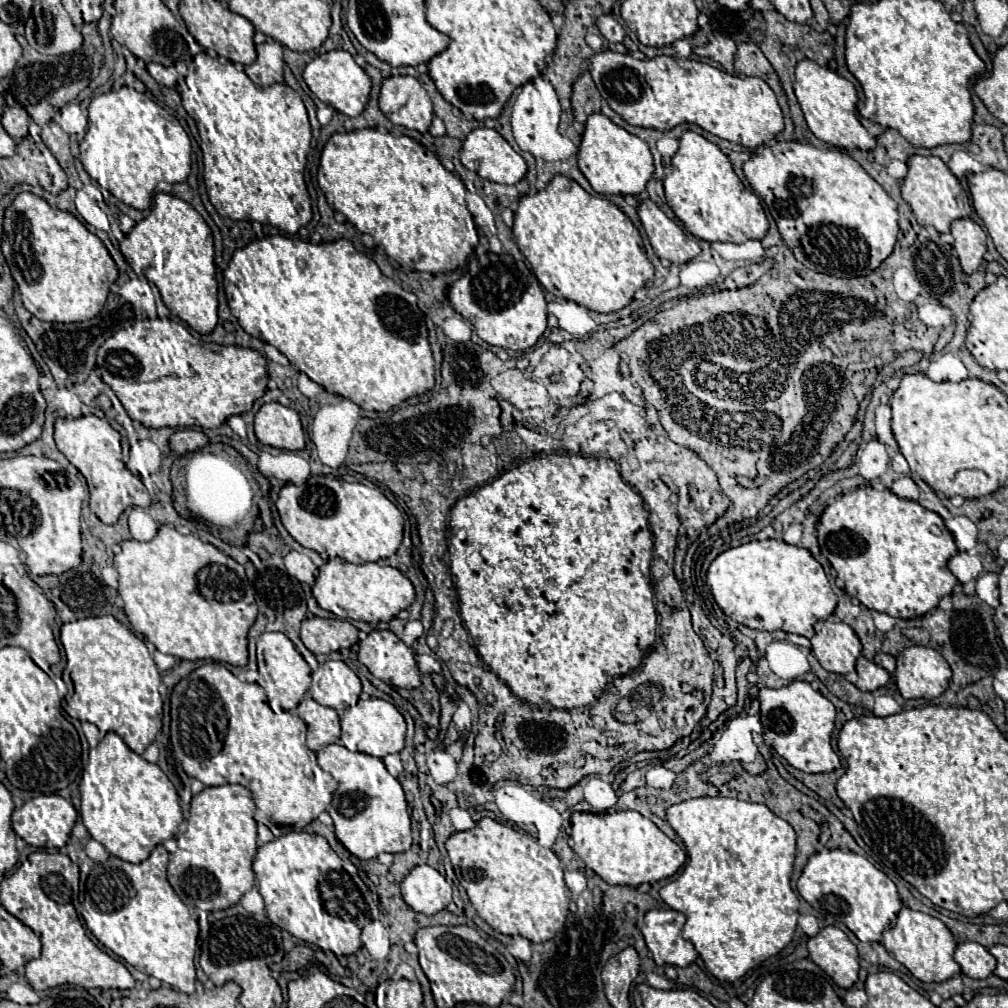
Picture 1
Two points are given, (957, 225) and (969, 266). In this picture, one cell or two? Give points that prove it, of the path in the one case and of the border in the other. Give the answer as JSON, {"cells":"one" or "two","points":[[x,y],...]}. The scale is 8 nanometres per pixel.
{"cells":"one","points":[[971,245]]}

